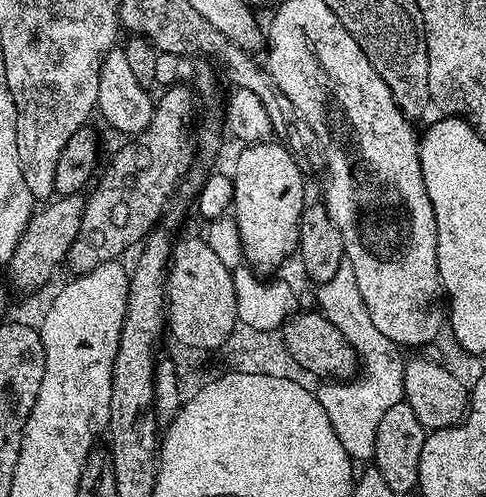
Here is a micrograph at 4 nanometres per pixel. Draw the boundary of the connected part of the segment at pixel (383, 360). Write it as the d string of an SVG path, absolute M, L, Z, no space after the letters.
M344 261L341 269L329 281L318 284L318 310L349 341L361 364L361 373L354 381L327 381L317 394L321 401L321 409L329 416L329 425L333 425L333 433L337 433L337 441L345 445L345 453L352 460L374 460L375 442L377 441L377 425L381 425L381 417L393 405L404 402L403 365L399 359L401 348L398 343L389 341L385 333L373 325L369 317L369 309L365 309L365 301L361 301L361 289L357 289L357 276L353 273L353 265Z

